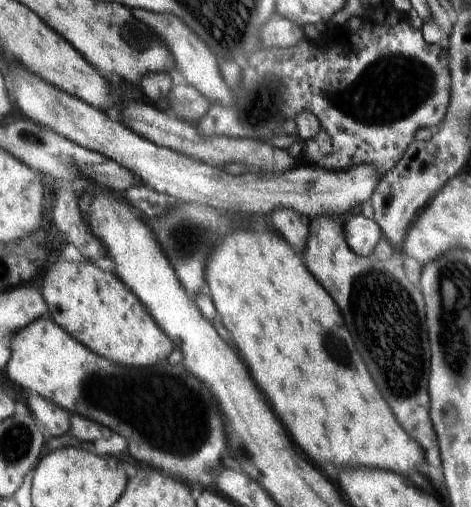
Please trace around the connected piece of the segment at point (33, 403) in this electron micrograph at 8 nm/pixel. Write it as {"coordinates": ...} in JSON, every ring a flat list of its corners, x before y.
{"coordinates":[[31,392,28,397,28,405,30,411,34,413,35,419,40,422,40,425,44,425,46,431,49,432,53,442,69,431,69,413,63,407,61,408,47,397,40,397,34,392]]}

